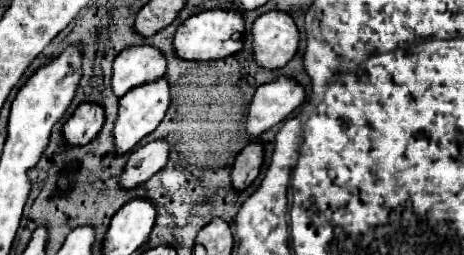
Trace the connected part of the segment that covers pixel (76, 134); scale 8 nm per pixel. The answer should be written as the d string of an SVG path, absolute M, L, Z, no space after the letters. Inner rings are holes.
M80 104L74 114L62 126L64 146L84 146L88 144L104 124L104 110L98 104Z

